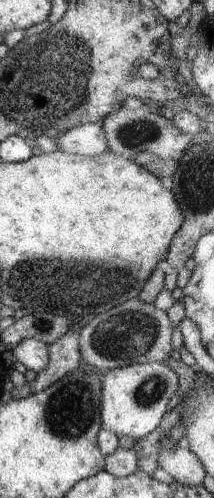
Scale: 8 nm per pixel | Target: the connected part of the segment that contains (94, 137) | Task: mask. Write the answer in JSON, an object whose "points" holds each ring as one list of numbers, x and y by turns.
{"points":[[101,123,80,125,55,138,58,148,68,154,91,157,109,150]]}

